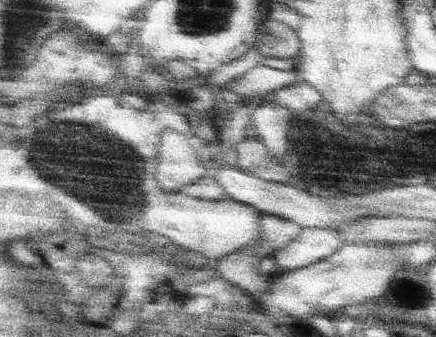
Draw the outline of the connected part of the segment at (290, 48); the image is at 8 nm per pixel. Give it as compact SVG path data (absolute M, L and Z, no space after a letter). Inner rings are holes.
M266 18L258 26L254 48L263 57L295 59L300 54L300 39L289 25Z

